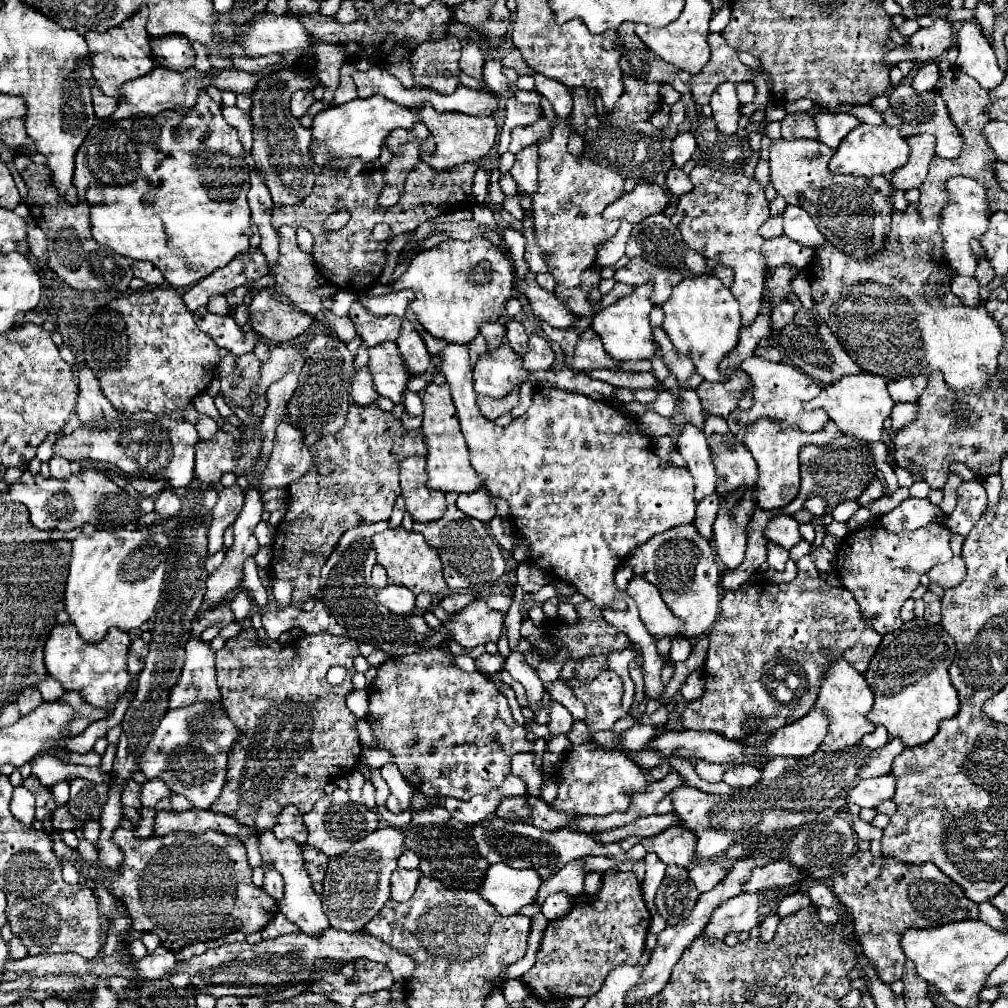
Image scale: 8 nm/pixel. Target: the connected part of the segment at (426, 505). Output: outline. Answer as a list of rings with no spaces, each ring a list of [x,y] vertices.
[[[412,455],[400,465],[400,487],[406,501],[406,511],[414,521],[430,523],[438,521],[446,511],[446,499],[442,491],[426,487],[426,457]]]

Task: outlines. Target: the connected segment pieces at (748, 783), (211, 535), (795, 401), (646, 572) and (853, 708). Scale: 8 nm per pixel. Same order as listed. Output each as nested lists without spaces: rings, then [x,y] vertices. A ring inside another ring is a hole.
[[[736,765],[724,773],[724,783],[732,787],[752,787],[760,779],[760,769],[752,765]]]
[[[238,485],[224,487],[218,493],[218,503],[212,513],[212,525],[208,531],[208,555],[222,549],[222,535],[224,529],[234,523],[236,515],[240,513],[240,507],[244,505],[244,493]]]
[[[750,357],[742,363],[742,369],[752,377],[752,385],[754,385],[754,405],[752,409],[746,411],[746,417],[750,423],[754,423],[756,419],[762,419],[762,417],[770,417],[770,419],[782,419],[784,425],[788,427],[800,427],[802,431],[806,433],[816,433],[816,431],[822,431],[826,427],[826,423],[830,421],[830,417],[826,415],[824,409],[812,409],[808,411],[806,409],[806,403],[810,399],[814,399],[822,385],[816,383],[810,375],[798,371],[796,367],[792,365],[786,365],[786,363],[772,363],[764,357]]]
[[[672,527],[660,535],[654,535],[648,543],[632,551],[626,563],[634,569],[636,575],[656,585],[672,613],[686,621],[686,637],[698,637],[712,629],[712,623],[718,617],[718,605],[722,595],[722,571],[710,539],[704,539],[702,543],[686,541],[686,527]]]
[[[844,659],[836,661],[830,669],[830,675],[822,683],[820,693],[818,693],[818,701],[816,701],[816,705],[828,713],[828,721],[830,721],[828,735],[826,735],[824,743],[820,745],[820,749],[838,751],[838,749],[860,743],[860,739],[876,727],[874,723],[870,723],[866,719],[868,711],[872,709],[872,703],[874,703],[874,693],[870,691],[864,675],[858,673],[848,661],[844,661]]]

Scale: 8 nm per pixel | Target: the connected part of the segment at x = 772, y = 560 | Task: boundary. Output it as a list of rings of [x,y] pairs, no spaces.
[[[768,543],[768,567],[776,569],[776,571],[784,571],[786,561],[790,559],[788,551],[784,551],[784,547],[776,545],[776,543]]]

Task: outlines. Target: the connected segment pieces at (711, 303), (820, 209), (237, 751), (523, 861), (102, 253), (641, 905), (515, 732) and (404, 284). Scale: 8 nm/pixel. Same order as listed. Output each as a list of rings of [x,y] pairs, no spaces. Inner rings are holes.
[[[698,275],[694,279],[680,281],[662,309],[664,331],[678,351],[690,355],[696,365],[696,373],[706,381],[724,381],[726,375],[720,373],[718,365],[736,347],[740,329],[740,309],[732,291],[714,275]]]
[[[776,139],[770,145],[770,181],[788,205],[804,207],[824,237],[856,259],[878,251],[890,227],[890,185],[886,177],[872,179],[836,175],[828,169],[832,149],[820,141]]]
[[[242,629],[236,637],[228,639],[226,645],[216,653],[216,681],[222,693],[222,705],[228,717],[240,727],[240,741],[230,751],[228,775],[220,799],[210,807],[216,813],[224,813],[248,829],[268,831],[276,825],[280,811],[286,805],[296,805],[302,813],[324,795],[324,785],[334,783],[340,777],[348,777],[360,761],[360,739],[356,731],[356,715],[346,707],[344,699],[354,691],[352,675],[354,657],[360,655],[356,639],[328,633],[302,633],[290,643],[268,647],[256,637],[256,629]],[[332,665],[342,665],[348,675],[338,687],[328,685],[326,671]]]
[[[494,813],[488,815],[480,825],[476,825],[472,829],[472,837],[476,839],[480,855],[486,857],[490,863],[506,863],[512,867],[532,867],[538,875],[544,875],[544,879],[558,873],[570,861],[586,857],[586,855],[604,855],[604,857],[614,857],[620,861],[626,861],[626,859],[638,861],[638,859],[646,857],[646,851],[640,845],[632,847],[630,851],[624,851],[618,843],[600,845],[594,841],[592,835],[582,833],[582,831],[574,831],[574,829],[544,831],[544,829],[538,829],[528,823],[504,821],[500,817],[494,817]]]
[[[18,153],[14,157],[14,167],[18,169],[22,181],[28,187],[26,205],[30,209],[30,215],[34,223],[46,233],[48,241],[48,267],[68,285],[76,289],[118,289],[124,293],[132,281],[132,269],[130,259],[114,253],[110,247],[100,245],[94,241],[90,233],[90,219],[88,219],[88,203],[78,201],[76,205],[68,203],[56,185],[50,179],[50,171],[46,165],[38,165],[26,155]]]
[[[606,871],[602,879],[602,889],[596,897],[580,895],[574,899],[574,907],[568,915],[550,921],[548,929],[542,939],[542,947],[538,951],[534,967],[520,977],[536,997],[544,999],[546,1003],[558,1003],[570,997],[590,997],[600,991],[608,971],[616,967],[616,963],[638,963],[644,953],[644,939],[650,927],[650,911],[646,909],[646,901],[642,895],[640,881],[632,871]]]
[[[448,641],[384,661],[370,687],[366,721],[378,739],[378,747],[394,755],[400,773],[416,791],[430,799],[456,797],[460,801],[470,801],[474,795],[488,795],[492,789],[500,787],[510,775],[512,755],[516,751],[532,751],[532,743],[526,739],[526,729],[514,721],[508,701],[496,689],[494,681],[482,671],[462,671],[446,647]]]
[[[474,237],[470,241],[444,241],[432,249],[418,251],[390,291],[412,289],[416,299],[410,303],[420,325],[438,339],[450,343],[470,343],[482,323],[498,321],[502,305],[514,291],[514,263],[510,255],[500,249],[488,247],[488,241]]]

